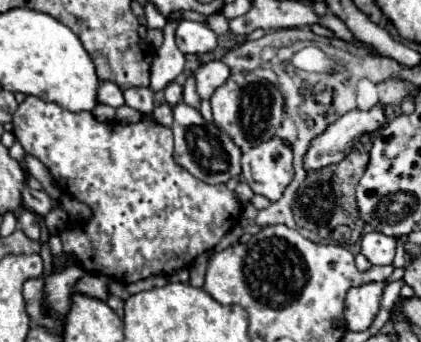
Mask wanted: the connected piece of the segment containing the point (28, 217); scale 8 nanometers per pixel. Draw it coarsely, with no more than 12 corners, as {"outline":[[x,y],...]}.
{"outline":[[19,212],[21,230],[39,240],[41,226],[33,212]]}

